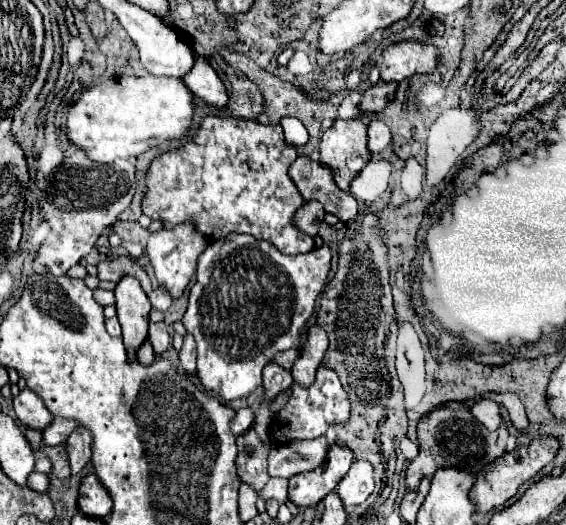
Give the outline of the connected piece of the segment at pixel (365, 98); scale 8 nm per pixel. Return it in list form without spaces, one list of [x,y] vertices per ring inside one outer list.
[[[380,79],[376,85],[372,85],[370,89],[366,89],[362,93],[360,109],[362,111],[372,111],[372,113],[384,111],[384,107],[394,99],[396,89],[398,89],[396,83],[386,83],[386,81]]]

